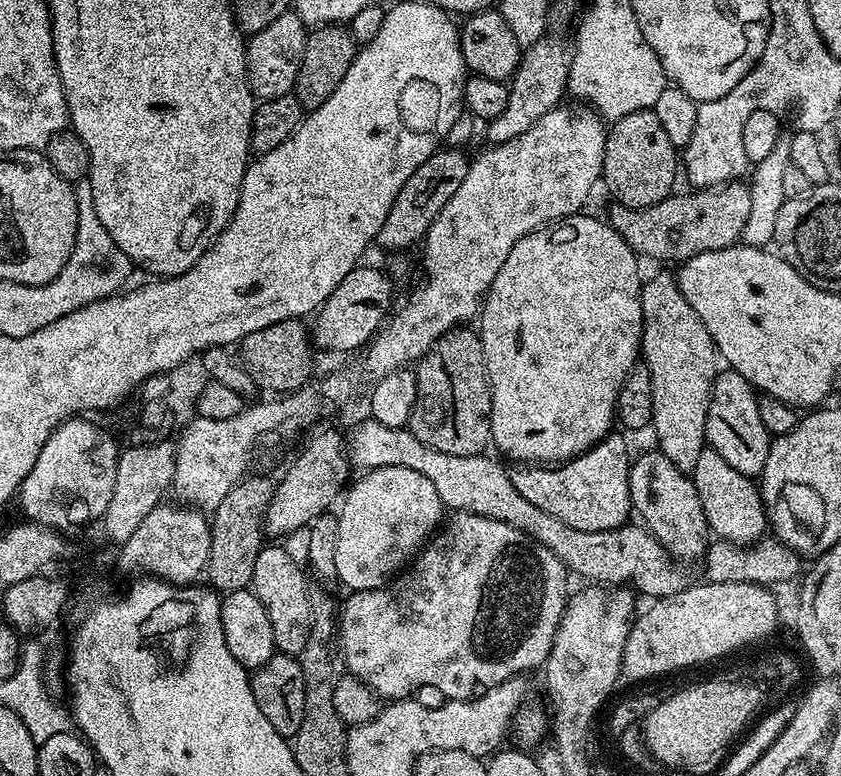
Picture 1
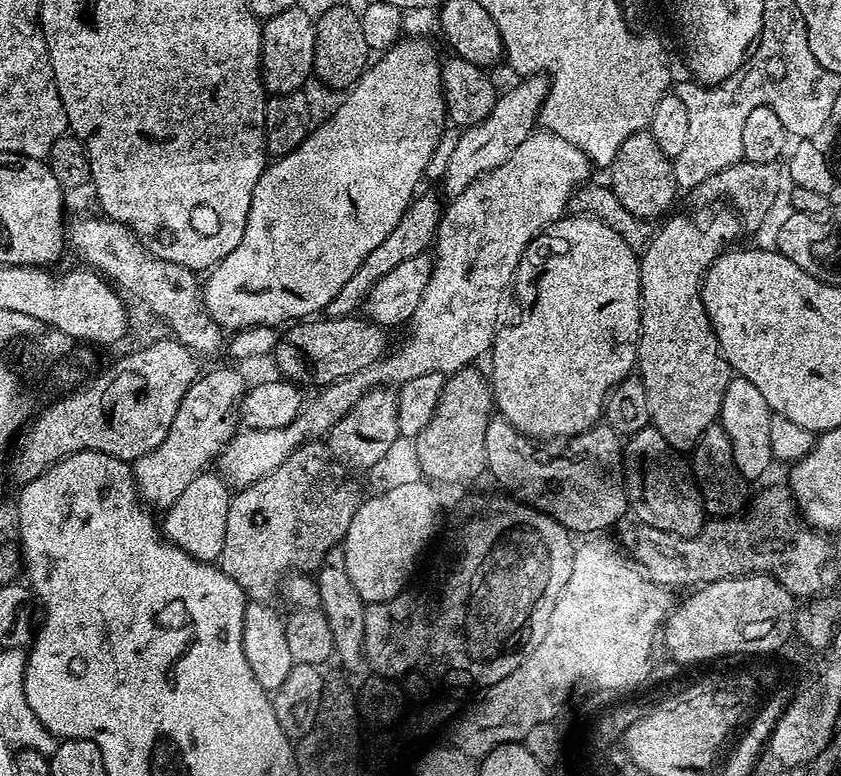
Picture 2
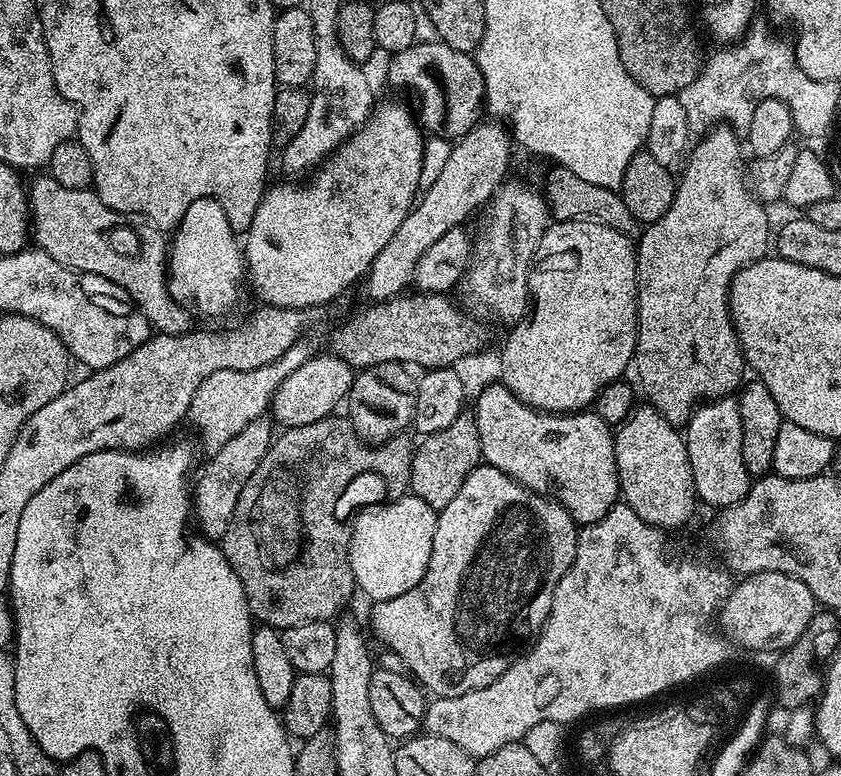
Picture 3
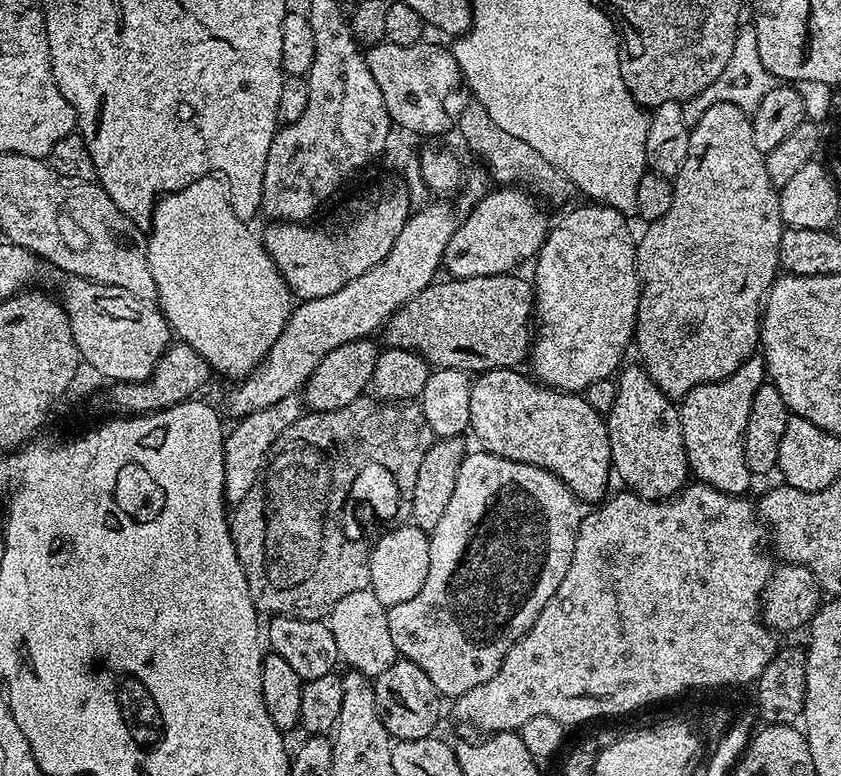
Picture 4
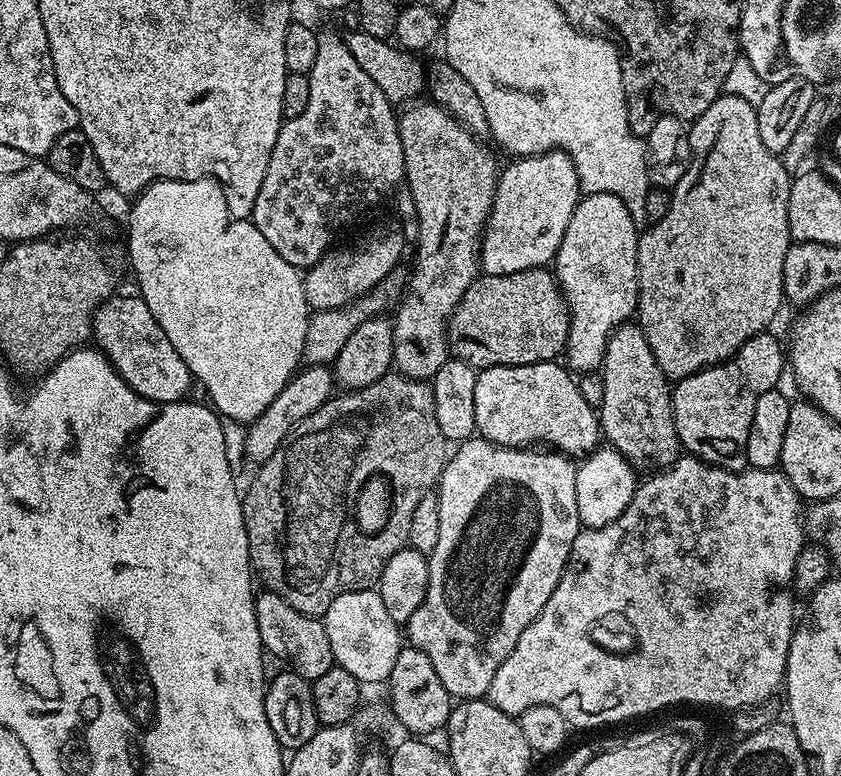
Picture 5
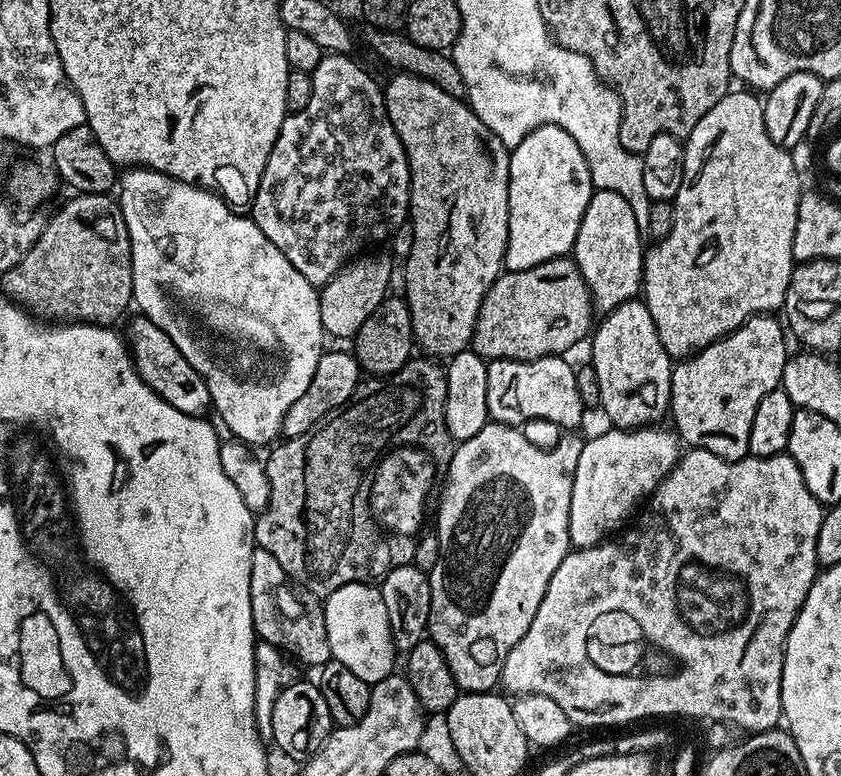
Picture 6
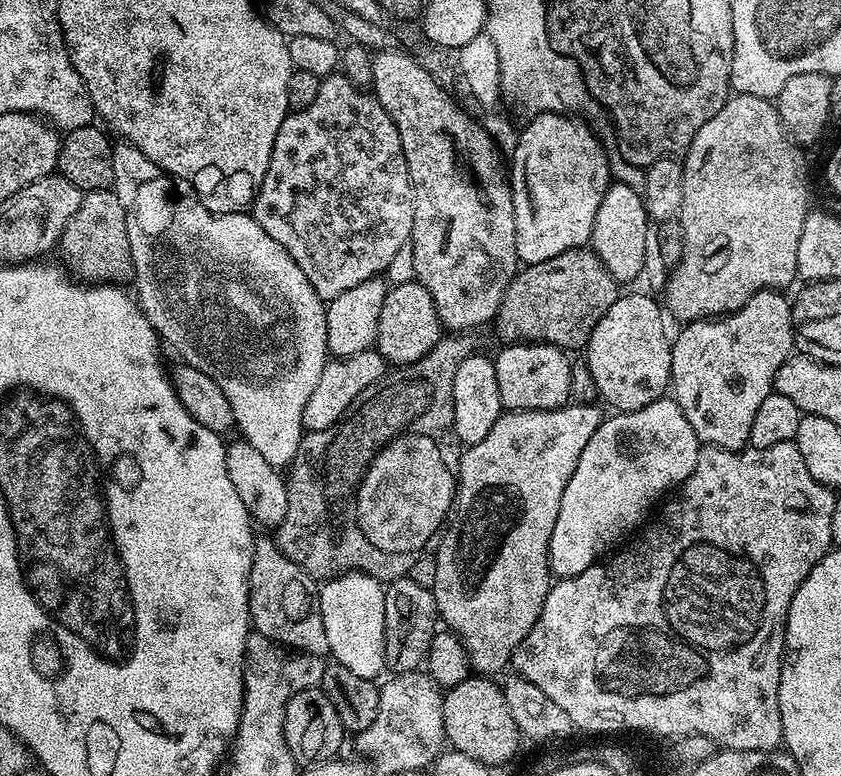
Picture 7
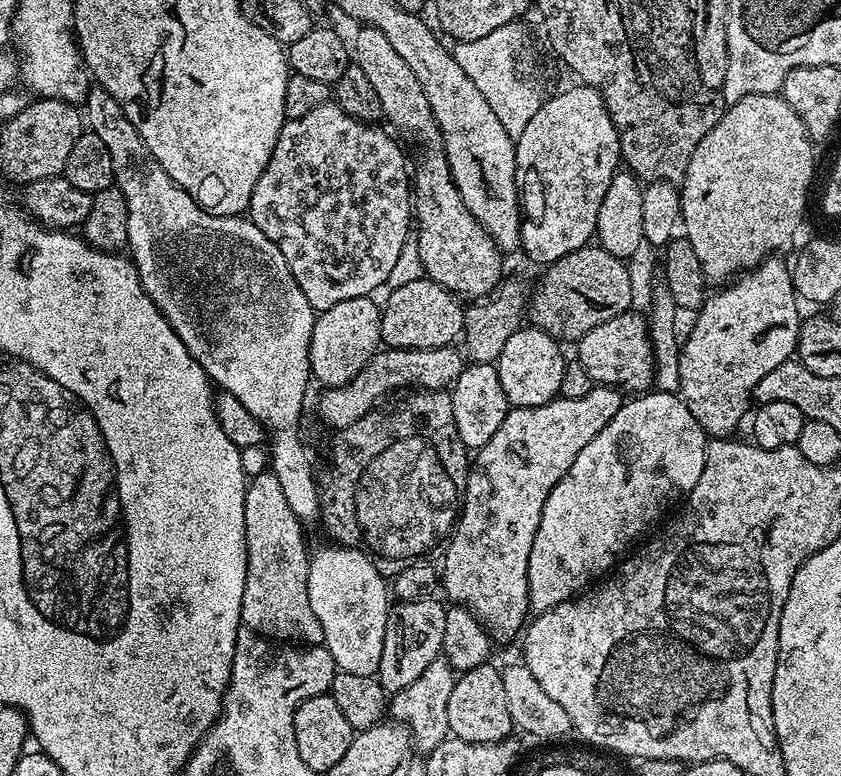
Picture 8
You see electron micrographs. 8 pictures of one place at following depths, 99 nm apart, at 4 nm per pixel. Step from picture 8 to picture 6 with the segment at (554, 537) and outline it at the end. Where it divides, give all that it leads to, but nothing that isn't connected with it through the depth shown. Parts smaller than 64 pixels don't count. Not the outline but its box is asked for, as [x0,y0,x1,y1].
[568,427,681,549]

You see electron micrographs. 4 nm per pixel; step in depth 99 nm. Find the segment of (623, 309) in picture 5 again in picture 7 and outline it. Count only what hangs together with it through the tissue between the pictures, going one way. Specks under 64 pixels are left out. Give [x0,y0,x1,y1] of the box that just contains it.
[590,182,650,286]

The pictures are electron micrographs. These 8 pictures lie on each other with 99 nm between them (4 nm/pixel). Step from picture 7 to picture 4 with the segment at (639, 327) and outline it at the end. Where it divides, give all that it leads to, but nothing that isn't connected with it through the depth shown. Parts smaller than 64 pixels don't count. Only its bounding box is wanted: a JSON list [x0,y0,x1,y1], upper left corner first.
[606,363,690,500]

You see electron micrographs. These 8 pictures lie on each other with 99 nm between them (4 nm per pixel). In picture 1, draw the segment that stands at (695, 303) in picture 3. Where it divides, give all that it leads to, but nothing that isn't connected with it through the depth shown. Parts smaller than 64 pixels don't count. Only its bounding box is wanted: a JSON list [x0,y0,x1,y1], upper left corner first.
[640,272,718,474]

